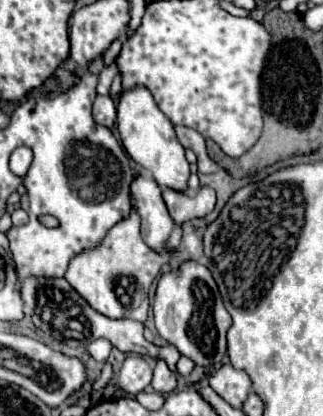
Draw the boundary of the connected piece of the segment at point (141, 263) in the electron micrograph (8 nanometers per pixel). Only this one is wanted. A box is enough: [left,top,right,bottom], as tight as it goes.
[65,205,167,321]

